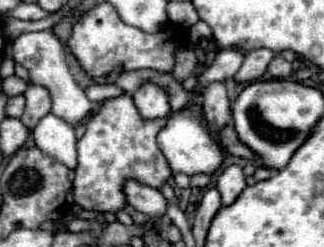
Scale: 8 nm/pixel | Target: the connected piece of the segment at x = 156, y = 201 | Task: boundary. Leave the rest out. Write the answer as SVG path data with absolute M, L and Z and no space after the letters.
M126 179L122 191L126 195L126 201L140 213L148 215L152 221L158 221L166 215L166 199L158 189L142 185L136 179Z

